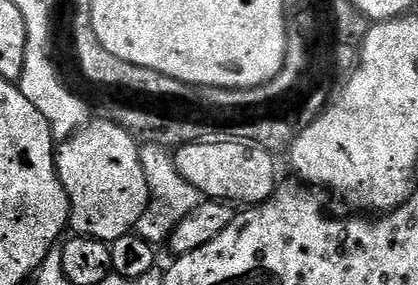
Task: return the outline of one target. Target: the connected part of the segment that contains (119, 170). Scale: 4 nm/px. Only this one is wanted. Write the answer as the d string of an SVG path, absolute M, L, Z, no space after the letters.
M111 119L89 120L77 133L72 133L59 142L56 151L56 173L68 196L68 219L73 234L111 243L133 232L144 220L150 209L150 190L140 162L140 150L137 138L121 125L115 125Z

